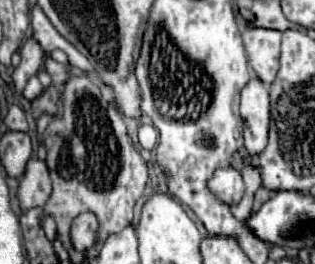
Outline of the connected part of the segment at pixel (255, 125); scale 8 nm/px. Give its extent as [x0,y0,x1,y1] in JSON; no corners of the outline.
[240,78,270,158]

